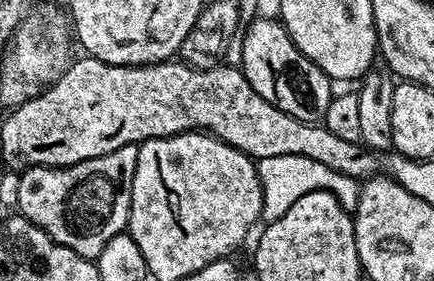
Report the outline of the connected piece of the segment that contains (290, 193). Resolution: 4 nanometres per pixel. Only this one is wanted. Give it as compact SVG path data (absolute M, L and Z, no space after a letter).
M286 155L285 157L265 157L258 160L257 166L259 180L263 186L262 218L264 220L281 218L289 209L289 205L293 205L293 201L305 197L305 193L314 191L332 191L345 210L353 213L357 209L360 180L342 175L331 169L329 165L321 165L321 161L309 161L309 157L300 155Z

